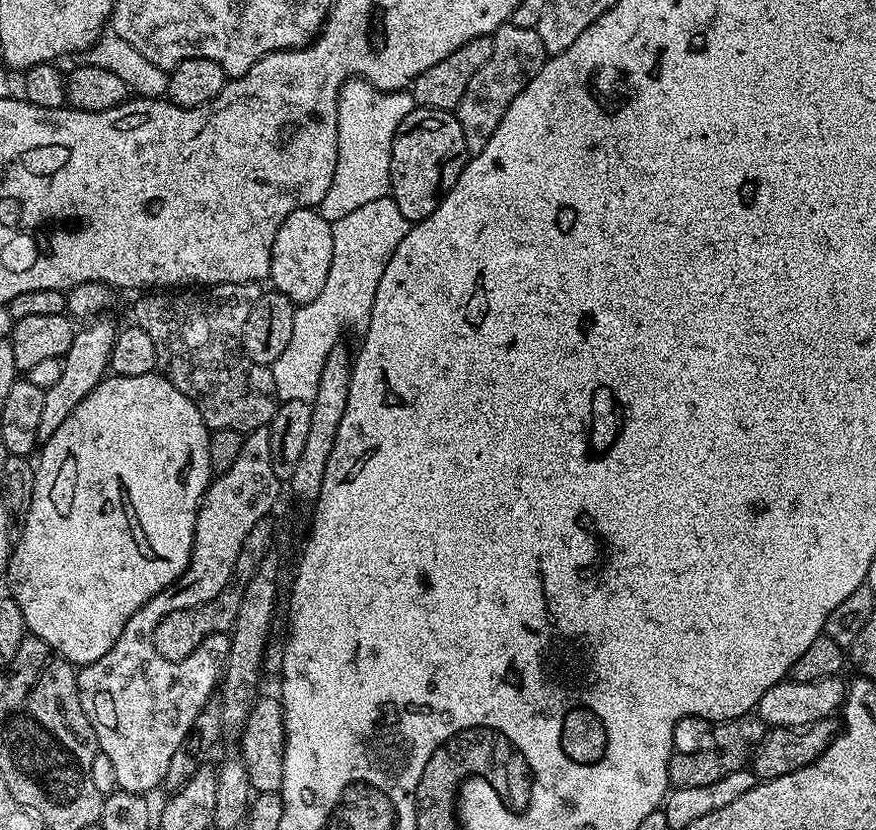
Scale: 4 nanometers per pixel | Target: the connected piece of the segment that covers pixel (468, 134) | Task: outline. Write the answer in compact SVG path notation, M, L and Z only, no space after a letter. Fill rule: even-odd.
M506 23L497 28L491 35L494 54L490 54L490 62L470 78L470 86L466 86L466 94L462 94L462 102L455 108L456 117L462 126L462 138L466 138L466 150L469 157L482 154L486 142L498 130L498 122L502 122L502 114L510 110L510 102L526 90L526 86L542 70L546 53L542 46L542 38L534 28L523 28Z

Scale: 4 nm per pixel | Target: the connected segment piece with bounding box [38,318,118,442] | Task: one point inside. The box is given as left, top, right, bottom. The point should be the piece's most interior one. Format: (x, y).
(88, 360)

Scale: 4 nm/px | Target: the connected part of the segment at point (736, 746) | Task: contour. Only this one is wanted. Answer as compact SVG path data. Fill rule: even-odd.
M756 714L722 720L713 728L716 729L701 742L700 748L693 752L673 751L668 760L668 782L672 788L710 786L710 782L718 782L718 778L726 778L726 774L734 774L734 770L748 768L766 735L766 725Z

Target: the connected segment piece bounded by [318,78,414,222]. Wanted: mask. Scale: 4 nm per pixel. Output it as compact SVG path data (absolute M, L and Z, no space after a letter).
M353 78L342 85L338 94L338 162L334 182L330 182L326 198L318 205L322 218L329 222L346 218L350 210L358 210L358 206L374 202L374 198L389 195L392 139L398 126L402 126L402 118L406 118L413 107L408 90L384 92L363 78Z

